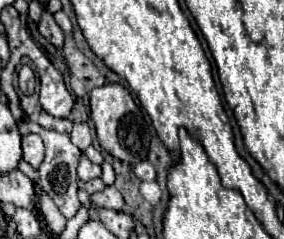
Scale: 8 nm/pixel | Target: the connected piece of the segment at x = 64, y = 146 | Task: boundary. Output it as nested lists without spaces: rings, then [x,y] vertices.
[[[35,128],[31,132],[37,132],[39,136],[43,136],[45,142],[45,160],[39,166],[39,184],[43,186],[43,190],[55,200],[55,204],[59,206],[59,210],[63,212],[65,218],[73,218],[77,214],[77,210],[81,208],[81,202],[77,198],[77,190],[79,190],[79,178],[77,178],[77,164],[81,158],[81,150],[77,146],[73,146],[73,142],[69,140],[67,134],[59,134],[55,130],[43,130],[43,128]]]

